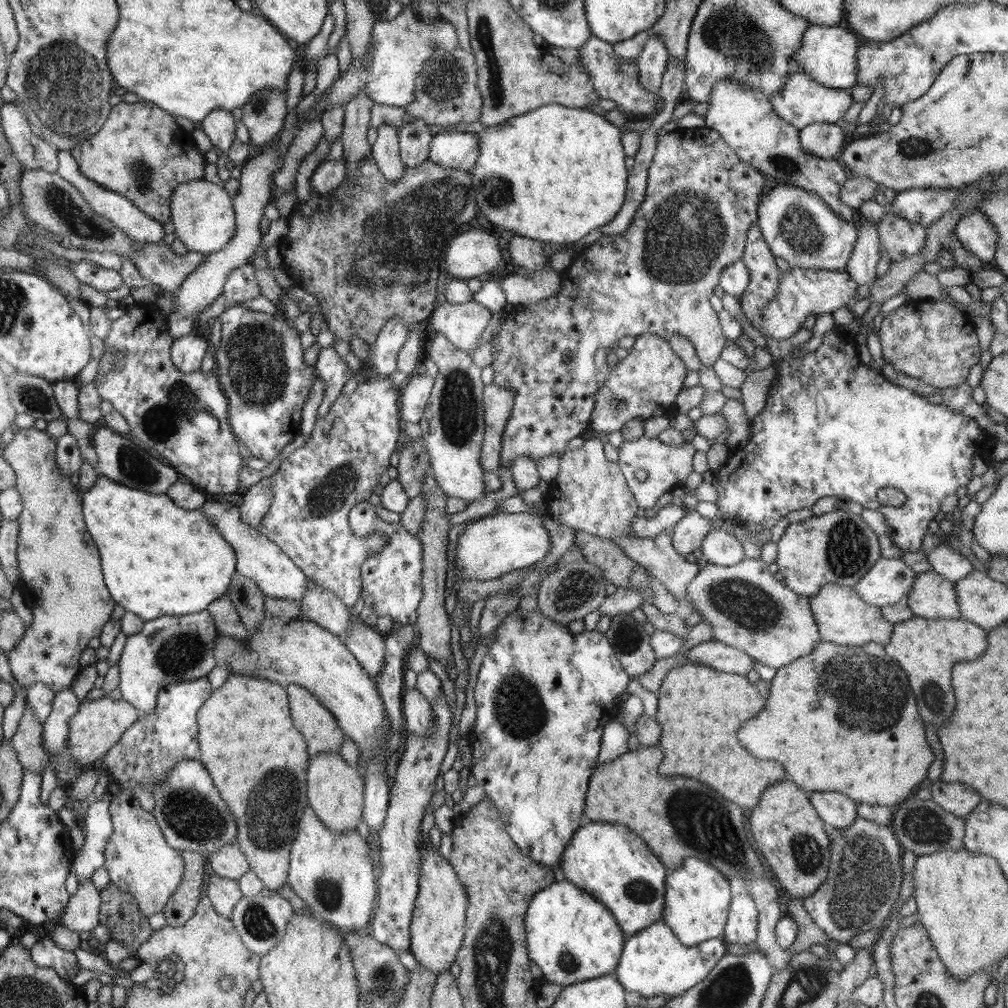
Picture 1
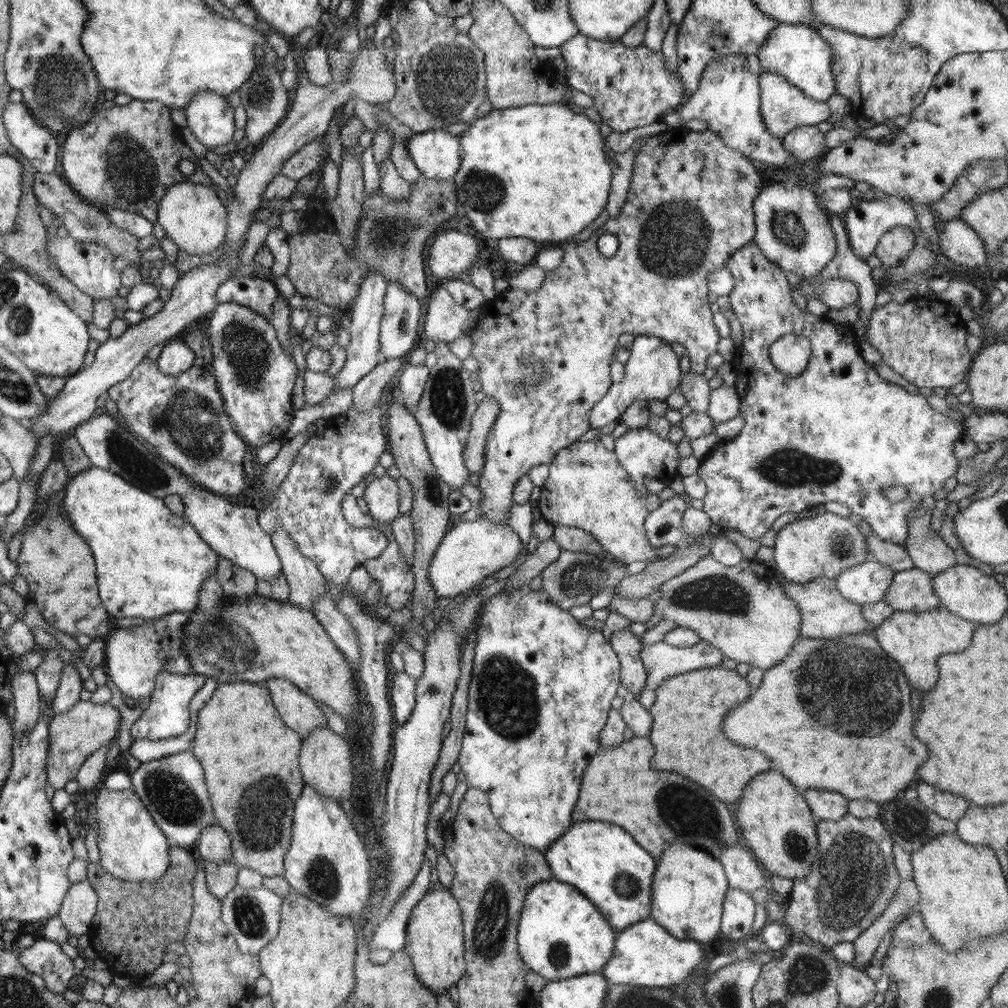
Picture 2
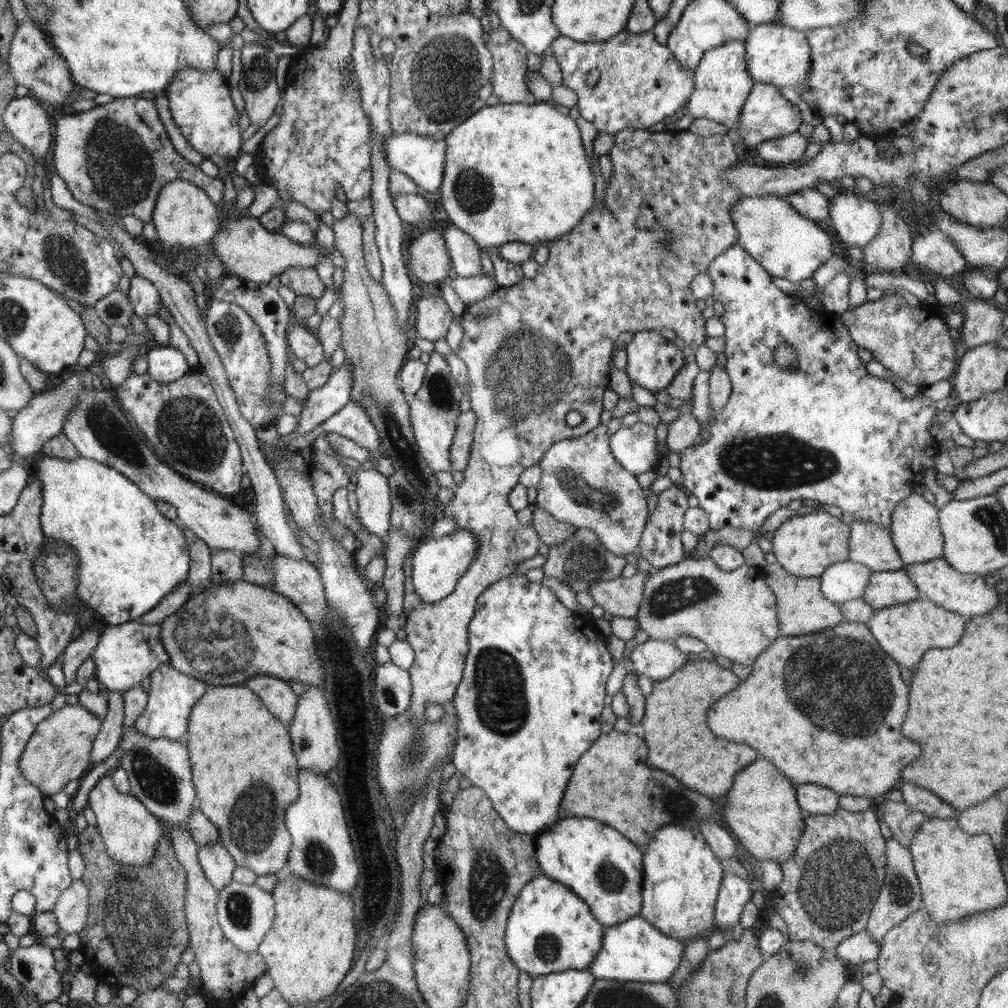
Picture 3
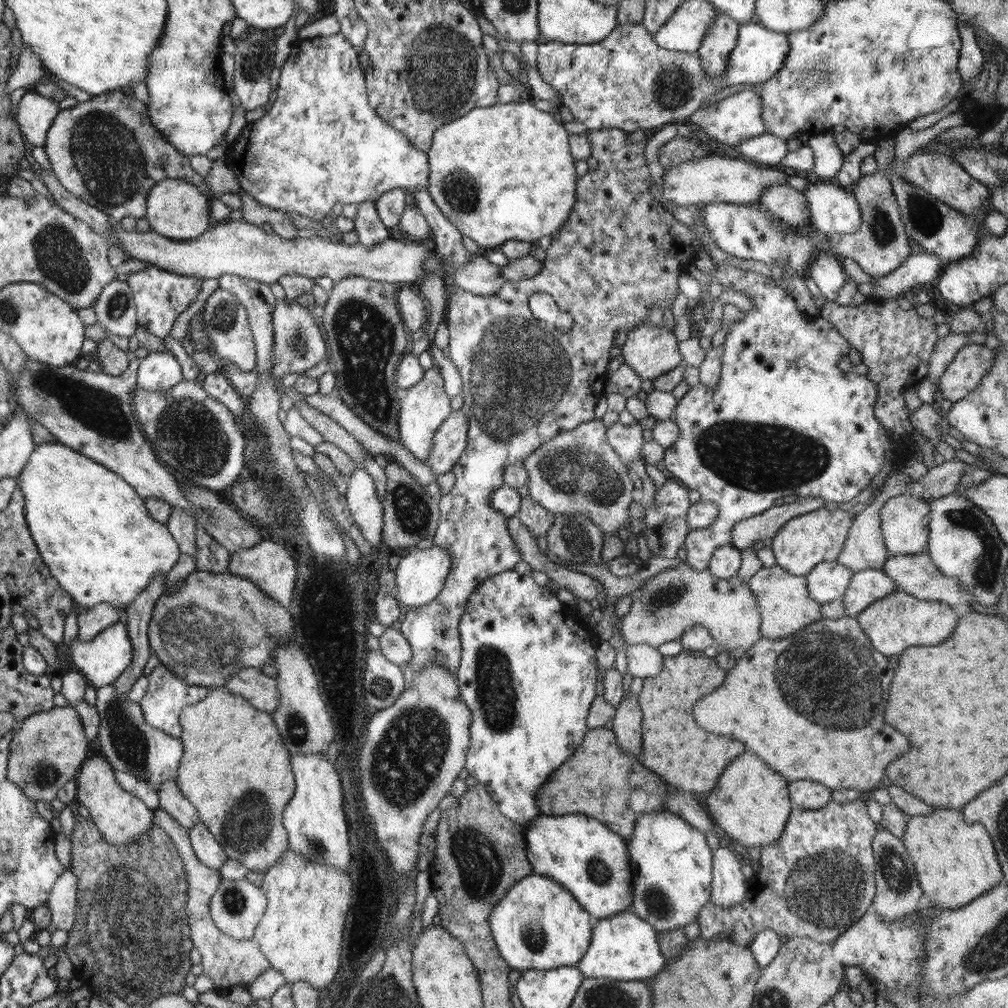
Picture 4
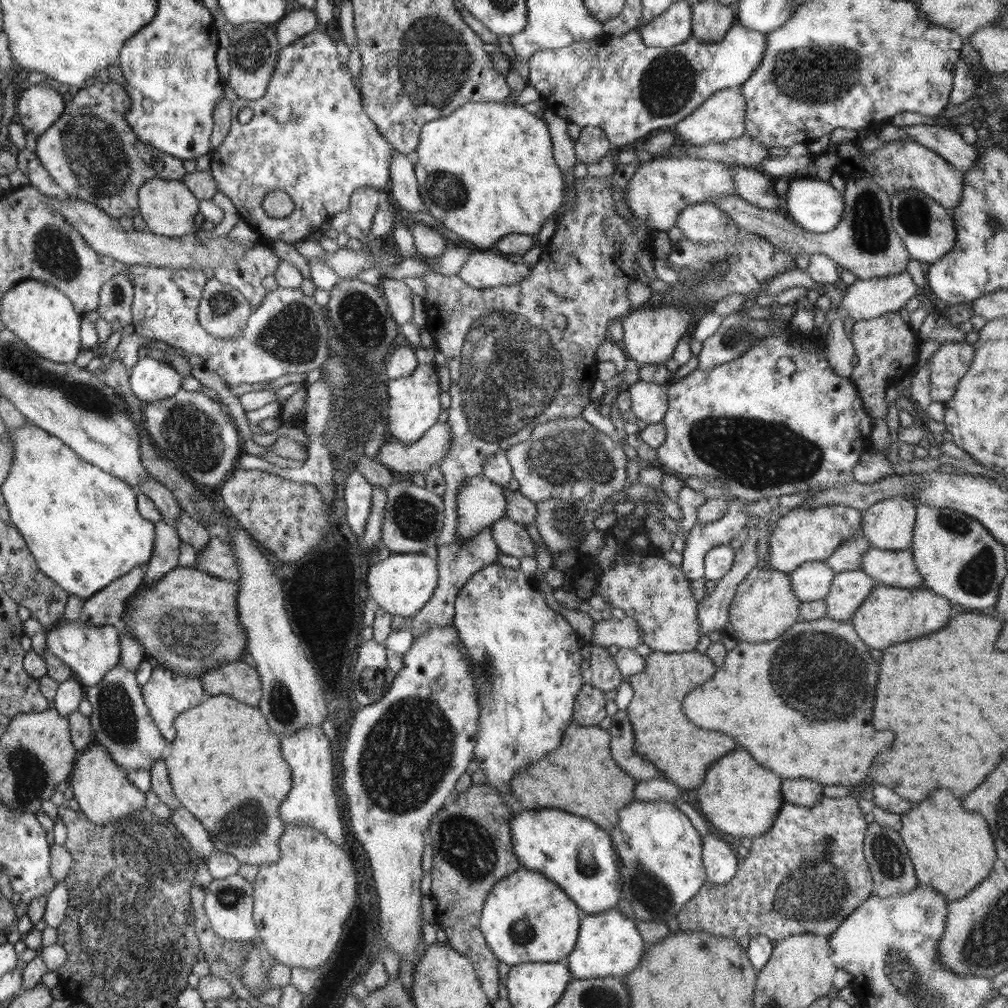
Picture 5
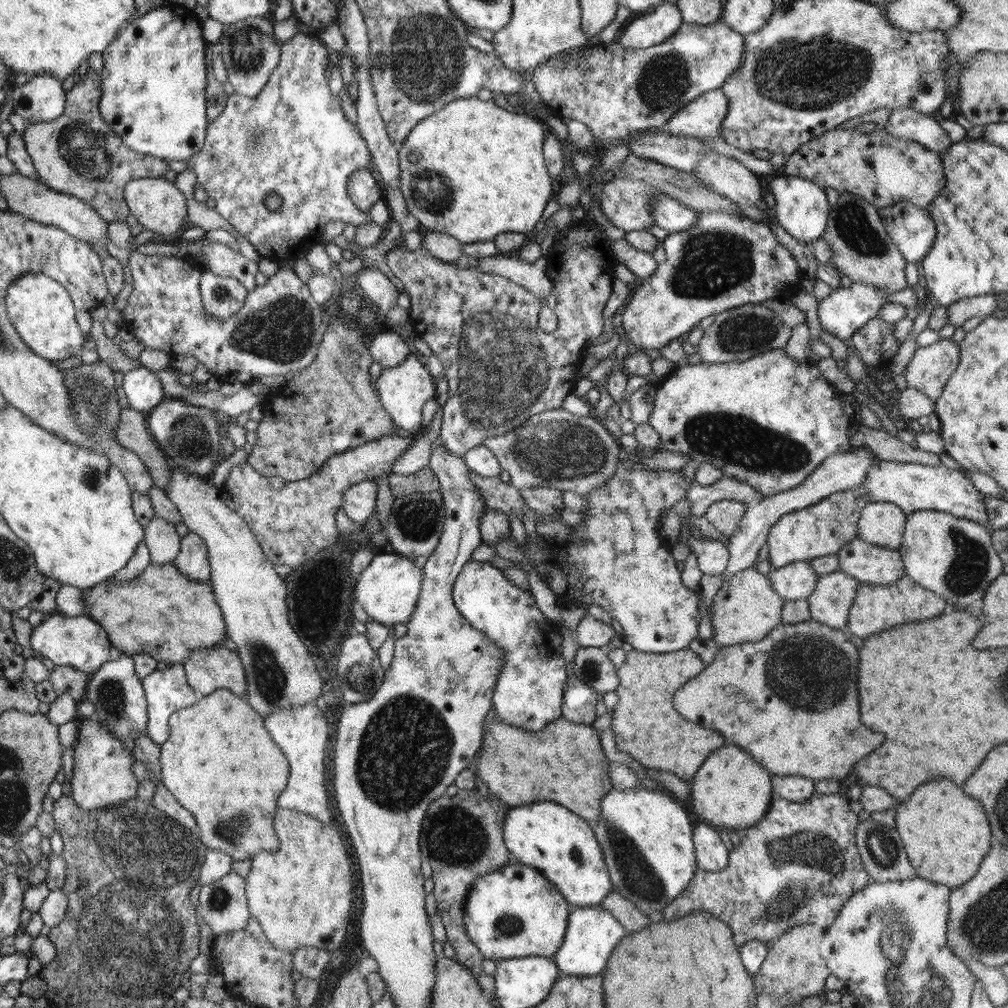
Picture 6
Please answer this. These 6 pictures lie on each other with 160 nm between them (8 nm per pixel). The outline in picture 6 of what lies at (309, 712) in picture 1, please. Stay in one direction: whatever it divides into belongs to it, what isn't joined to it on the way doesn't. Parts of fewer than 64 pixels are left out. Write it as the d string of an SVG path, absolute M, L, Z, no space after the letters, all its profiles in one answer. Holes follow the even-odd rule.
M222 645L189 652L184 664L186 681L201 696L227 688L242 699L248 696L246 673L237 653Z

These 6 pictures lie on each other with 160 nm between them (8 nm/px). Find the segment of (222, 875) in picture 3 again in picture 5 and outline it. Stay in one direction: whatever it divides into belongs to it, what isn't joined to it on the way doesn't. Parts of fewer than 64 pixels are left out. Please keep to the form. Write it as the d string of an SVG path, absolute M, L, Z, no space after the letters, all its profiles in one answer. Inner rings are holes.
M180 807L172 810L172 816L169 817L169 820L184 835L198 856L204 860L211 855L212 851L216 850L203 824L186 808Z

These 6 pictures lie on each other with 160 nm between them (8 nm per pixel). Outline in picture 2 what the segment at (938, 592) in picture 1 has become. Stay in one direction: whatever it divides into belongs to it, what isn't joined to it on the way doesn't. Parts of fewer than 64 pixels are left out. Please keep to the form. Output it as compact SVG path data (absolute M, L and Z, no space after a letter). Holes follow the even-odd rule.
M916 567L910 570L895 572L892 577L892 582L888 585L888 590L884 593L882 601L896 611L915 613L942 607L940 599L934 592L931 574Z

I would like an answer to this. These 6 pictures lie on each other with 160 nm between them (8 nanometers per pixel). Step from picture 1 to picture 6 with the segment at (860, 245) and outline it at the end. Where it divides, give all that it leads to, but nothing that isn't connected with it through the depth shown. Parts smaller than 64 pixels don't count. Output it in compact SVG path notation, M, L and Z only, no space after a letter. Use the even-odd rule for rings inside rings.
M784 172L775 174L775 177L768 182L768 188L770 188L770 193L774 195L776 201L776 206L771 212L788 234L792 235L798 242L804 242L808 245L822 237L833 208L829 205L824 189L819 188L809 180L790 176Z

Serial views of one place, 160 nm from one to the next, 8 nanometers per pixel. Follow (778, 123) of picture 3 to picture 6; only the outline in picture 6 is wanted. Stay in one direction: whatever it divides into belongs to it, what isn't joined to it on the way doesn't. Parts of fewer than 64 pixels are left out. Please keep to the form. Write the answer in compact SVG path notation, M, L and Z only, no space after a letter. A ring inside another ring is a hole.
M720 89L703 92L667 121L672 135L701 139L721 138L721 124L728 112L728 98Z

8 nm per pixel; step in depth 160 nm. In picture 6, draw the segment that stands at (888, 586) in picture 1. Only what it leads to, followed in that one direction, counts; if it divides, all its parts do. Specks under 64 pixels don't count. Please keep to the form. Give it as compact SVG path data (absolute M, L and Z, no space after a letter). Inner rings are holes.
M800 560L774 569L767 574L772 588L785 600L806 599L812 594L819 577L807 561Z

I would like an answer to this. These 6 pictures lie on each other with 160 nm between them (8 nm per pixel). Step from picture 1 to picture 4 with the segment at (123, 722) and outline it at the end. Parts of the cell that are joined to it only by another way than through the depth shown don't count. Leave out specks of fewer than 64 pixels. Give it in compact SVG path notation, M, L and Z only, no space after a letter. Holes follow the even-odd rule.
M73 707L32 714L23 719L10 742L6 778L20 787L24 797L34 802L52 802L64 784L77 777L88 748L84 727Z

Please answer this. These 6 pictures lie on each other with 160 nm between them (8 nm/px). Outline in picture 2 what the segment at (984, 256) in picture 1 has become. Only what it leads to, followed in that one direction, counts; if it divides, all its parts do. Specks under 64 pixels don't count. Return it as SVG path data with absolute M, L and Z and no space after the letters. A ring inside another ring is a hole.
M948 220L941 228L938 246L948 260L958 268L988 265L988 252L984 241L964 221Z

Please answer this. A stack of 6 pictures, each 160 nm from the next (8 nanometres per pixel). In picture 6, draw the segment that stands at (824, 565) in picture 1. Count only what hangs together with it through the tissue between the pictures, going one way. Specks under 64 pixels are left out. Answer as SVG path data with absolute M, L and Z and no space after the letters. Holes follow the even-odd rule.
M853 489L833 492L816 504L783 514L769 530L767 544L771 567L782 568L790 563L809 561L837 553L850 539L857 536L861 508Z

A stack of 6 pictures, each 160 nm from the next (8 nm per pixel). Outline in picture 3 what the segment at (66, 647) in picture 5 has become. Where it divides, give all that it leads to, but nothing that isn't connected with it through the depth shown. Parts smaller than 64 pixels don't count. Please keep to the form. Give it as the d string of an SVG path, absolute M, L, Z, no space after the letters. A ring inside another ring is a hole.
M139 620L104 625L91 659L96 665L95 678L98 683L108 688L107 691L114 692L128 692L130 688L140 686L160 664L170 666L168 653L160 640L160 625L144 624Z

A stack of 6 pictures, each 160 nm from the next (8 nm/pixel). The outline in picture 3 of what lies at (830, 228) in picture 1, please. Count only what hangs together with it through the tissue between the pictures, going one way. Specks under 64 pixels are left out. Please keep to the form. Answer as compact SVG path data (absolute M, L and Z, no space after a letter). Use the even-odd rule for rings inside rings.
M786 195L742 198L736 206L732 207L732 223L736 225L736 231L738 231L738 244L748 252L752 259L756 260L756 263L760 264L768 274L786 278L797 286L801 284L802 280L806 280L816 273L822 264L834 256L830 236L820 228L818 222L810 221L792 208Z

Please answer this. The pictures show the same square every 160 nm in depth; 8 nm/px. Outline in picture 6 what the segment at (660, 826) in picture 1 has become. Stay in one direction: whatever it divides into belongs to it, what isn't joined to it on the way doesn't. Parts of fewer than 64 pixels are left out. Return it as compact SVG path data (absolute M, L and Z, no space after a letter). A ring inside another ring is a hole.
M561 716L548 722L548 726L542 732L528 732L522 728L512 728L504 722L492 722L488 724L483 740L475 775L488 786L490 793L496 794L508 806L552 800L556 804L562 804L580 818L588 820L591 826L600 818L600 802L606 793L614 788L607 773L609 761L601 747L600 732L592 725L575 724Z

